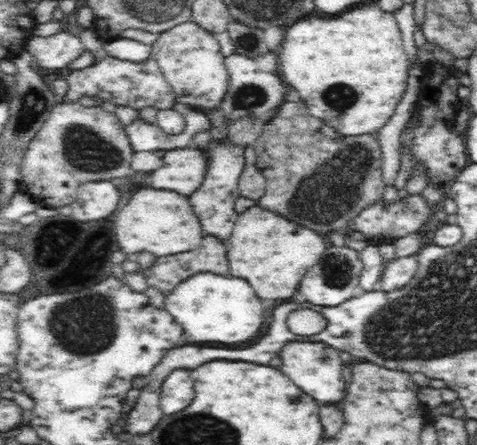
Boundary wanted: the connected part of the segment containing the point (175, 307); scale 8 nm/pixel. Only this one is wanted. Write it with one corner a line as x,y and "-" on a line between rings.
195,274
187,282
173,289
164,300
164,306
173,320
185,331
187,346
245,346
255,342
264,332
269,318
269,302
261,302
253,287
241,278
216,276
215,274

